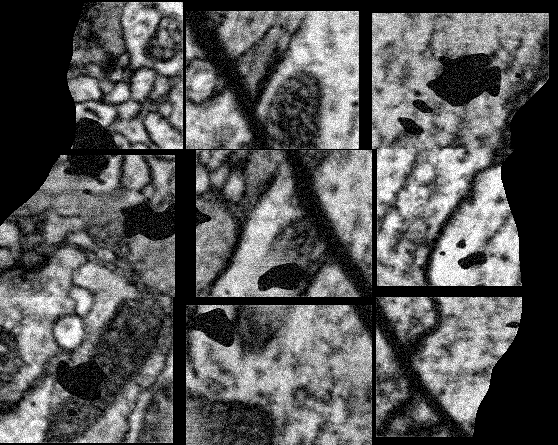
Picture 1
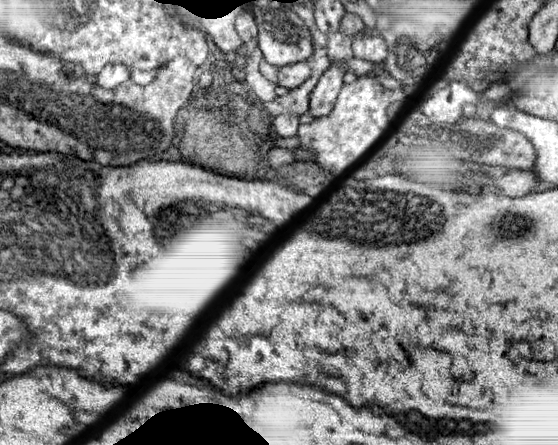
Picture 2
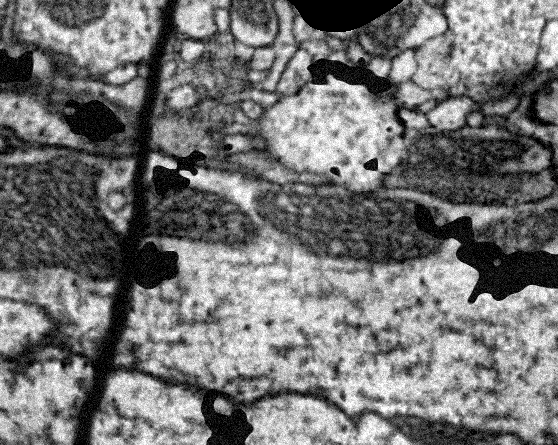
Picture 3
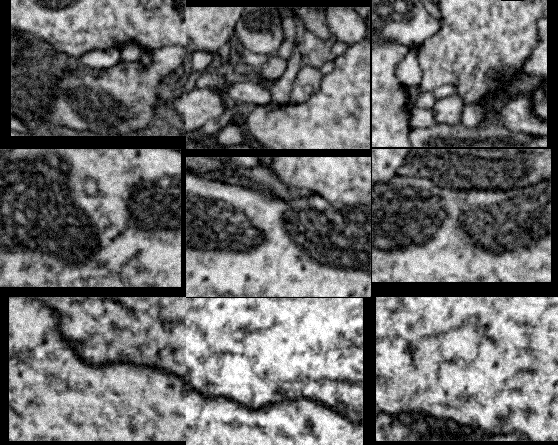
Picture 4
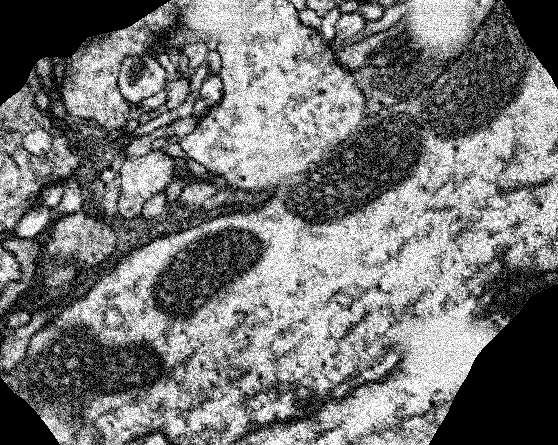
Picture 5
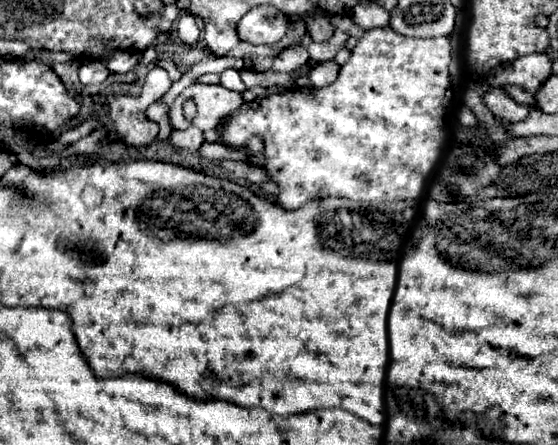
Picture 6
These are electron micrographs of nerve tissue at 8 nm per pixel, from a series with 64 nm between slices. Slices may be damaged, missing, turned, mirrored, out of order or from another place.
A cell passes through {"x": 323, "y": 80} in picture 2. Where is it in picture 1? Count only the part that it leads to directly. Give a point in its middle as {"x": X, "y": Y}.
{"x": 169, "y": 139}

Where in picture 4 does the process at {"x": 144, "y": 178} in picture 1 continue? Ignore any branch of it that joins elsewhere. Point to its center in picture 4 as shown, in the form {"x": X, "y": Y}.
{"x": 275, "y": 68}

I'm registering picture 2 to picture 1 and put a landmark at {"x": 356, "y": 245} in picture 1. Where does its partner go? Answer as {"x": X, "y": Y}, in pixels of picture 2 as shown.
{"x": 277, "y": 291}

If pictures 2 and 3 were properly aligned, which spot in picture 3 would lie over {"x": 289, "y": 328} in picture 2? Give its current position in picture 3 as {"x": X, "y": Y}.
{"x": 294, "y": 342}

